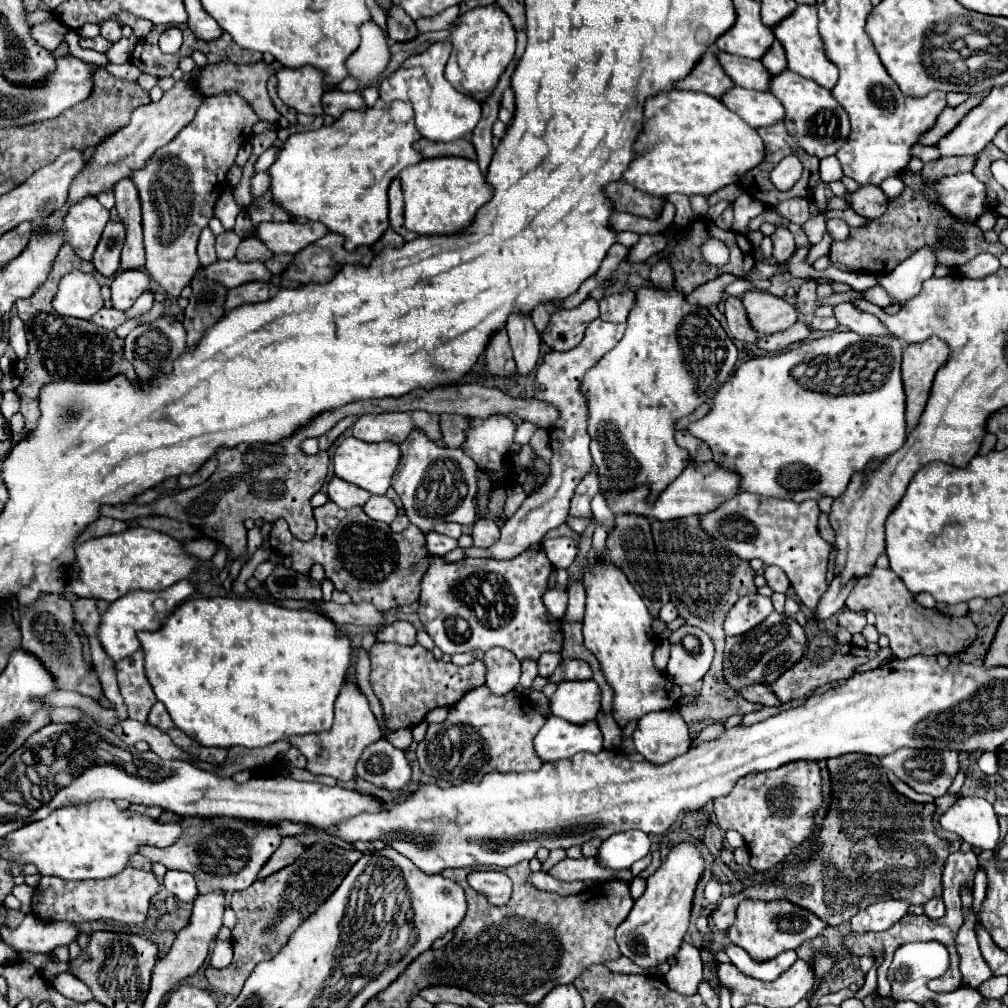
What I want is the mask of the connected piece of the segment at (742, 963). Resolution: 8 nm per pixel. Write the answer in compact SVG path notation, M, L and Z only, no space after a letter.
M726 946L726 954L730 956L730 960L738 966L738 970L750 978L762 980L762 982L772 982L776 980L780 974L784 974L794 962L796 962L796 952L788 950L784 954L778 954L776 958L768 960L768 962L756 962L748 956L746 950L742 950L740 946Z

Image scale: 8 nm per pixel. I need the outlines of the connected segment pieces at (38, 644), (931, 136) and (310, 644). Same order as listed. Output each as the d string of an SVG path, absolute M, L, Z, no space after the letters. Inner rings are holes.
M44 596L36 606L18 608L20 616L20 630L22 630L22 650L36 656L42 666L52 674L56 680L58 690L74 690L78 694L90 696L100 704L104 698L102 684L96 672L86 664L82 654L82 640L74 630L74 612L72 604L62 596Z
M970 96L964 104L960 104L960 106L956 106L956 108L946 108L946 110L940 114L936 126L934 126L932 130L928 130L928 134L924 134L924 138L920 138L920 142L936 146L950 130L954 130L954 128L958 126L960 118L964 118L964 116L966 116L974 106L978 106L980 102L982 102L982 96Z
M192 598L180 604L172 616L162 624L160 630L154 632L140 632L138 640L142 644L144 652L144 670L148 676L148 682L156 694L156 698L166 706L172 722L184 730L192 740L200 742L202 746L246 746L246 748L262 748L268 744L274 744L278 740L288 740L290 736L300 734L312 734L312 732L324 732L332 726L332 710L334 700L346 680L346 672L352 658L352 644L350 638L336 630L336 626L322 614L310 612L310 610L288 610L282 606L274 606L272 602L258 600L258 598Z

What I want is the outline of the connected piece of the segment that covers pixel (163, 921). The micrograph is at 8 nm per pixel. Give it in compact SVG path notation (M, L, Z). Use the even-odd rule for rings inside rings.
M176 908L176 910L166 912L164 916L160 916L160 918L156 920L156 928L162 930L162 932L166 932L166 930L170 930L170 932L180 932L188 922L190 922L190 910Z

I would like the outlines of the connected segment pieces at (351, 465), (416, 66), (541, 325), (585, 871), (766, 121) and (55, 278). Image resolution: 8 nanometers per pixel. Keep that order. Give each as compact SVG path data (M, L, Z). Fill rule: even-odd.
M350 436L350 438L344 438L342 444L336 448L332 462L334 462L334 472L338 478L344 478L346 482L352 482L358 488L364 488L370 494L382 496L390 488L390 480L398 468L400 448L398 448L398 444L390 444L390 442L368 444L368 442L362 442L358 438Z
M450 40L434 42L426 52L416 54L408 58L392 76L388 76L380 84L380 98L384 102L404 100L414 104L416 112L416 128L420 134L434 142L452 142L456 138L462 138L464 134L472 132L476 122L480 120L480 102L470 98L468 94L458 92L446 78L444 78L444 66L450 58Z
M538 306L534 312L532 312L532 322L534 322L534 328L538 330L538 334L542 334L548 326L548 320L550 320L550 312L546 306Z
M564 858L562 862L558 862L550 874L558 880L594 880L594 882L608 882L608 880L622 880L622 882L632 882L632 872L630 868L626 870L610 870L606 866L602 866L596 858Z
M736 86L736 90L732 90L728 98L722 98L722 102L754 128L772 126L784 120L784 106L772 92L756 94L754 90Z
M64 244L58 252L58 258L54 260L52 272L46 280L44 286L38 288L34 296L28 300L16 302L18 316L22 318L26 326L26 338L30 344L30 352L26 358L26 374L22 376L20 386L16 388L22 404L20 404L20 414L24 416L26 430L32 430L36 426L36 418L40 416L38 410L38 392L44 384L60 378L76 380L76 382L94 382L94 380L108 380L116 374L126 374L130 380L136 378L134 366L124 358L124 340L118 338L112 330L104 330L92 322L84 322L78 318L66 318L56 314L52 308L52 298L54 292L58 290L60 278L68 270L84 270L84 272L94 272L92 262L84 262L78 258L72 250L72 246Z

